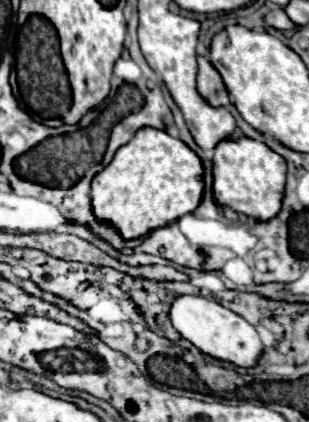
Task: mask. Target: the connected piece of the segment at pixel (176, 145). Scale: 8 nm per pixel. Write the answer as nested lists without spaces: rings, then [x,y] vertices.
[[[144,127],[92,179],[94,217],[116,227],[122,239],[136,239],[148,231],[166,227],[198,207],[204,187],[202,171],[202,161],[186,143],[162,129]]]

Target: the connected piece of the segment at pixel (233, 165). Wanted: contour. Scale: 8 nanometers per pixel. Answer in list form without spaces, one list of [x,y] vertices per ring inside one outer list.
[[[240,137],[240,141],[220,141],[214,149],[214,203],[222,209],[232,209],[240,215],[252,217],[260,223],[270,221],[278,215],[284,199],[286,183],[286,161],[268,149],[264,143]]]

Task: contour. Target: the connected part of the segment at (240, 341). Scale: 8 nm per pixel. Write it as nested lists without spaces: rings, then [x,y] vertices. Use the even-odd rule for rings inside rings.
[[[194,295],[176,297],[176,301],[172,303],[172,309],[170,309],[170,319],[172,319],[174,329],[184,339],[188,339],[202,353],[206,353],[214,359],[230,361],[238,367],[256,367],[258,359],[264,353],[264,345],[262,345],[256,329],[246,319],[236,315],[234,311],[230,311],[210,299],[194,297]]]

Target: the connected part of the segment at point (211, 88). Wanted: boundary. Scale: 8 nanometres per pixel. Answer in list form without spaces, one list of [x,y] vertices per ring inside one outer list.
[[[198,57],[198,79],[196,79],[196,89],[200,97],[214,105],[214,107],[226,107],[230,103],[230,97],[224,97],[224,83],[220,73],[210,65],[206,57]]]

